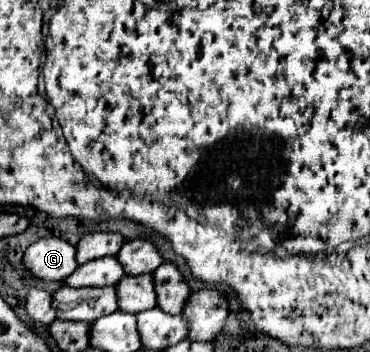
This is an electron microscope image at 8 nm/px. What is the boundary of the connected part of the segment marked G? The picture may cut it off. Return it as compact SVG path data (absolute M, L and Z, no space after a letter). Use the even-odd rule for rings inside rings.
M43 237L27 247L23 263L43 281L65 281L77 269L75 251L63 237Z

